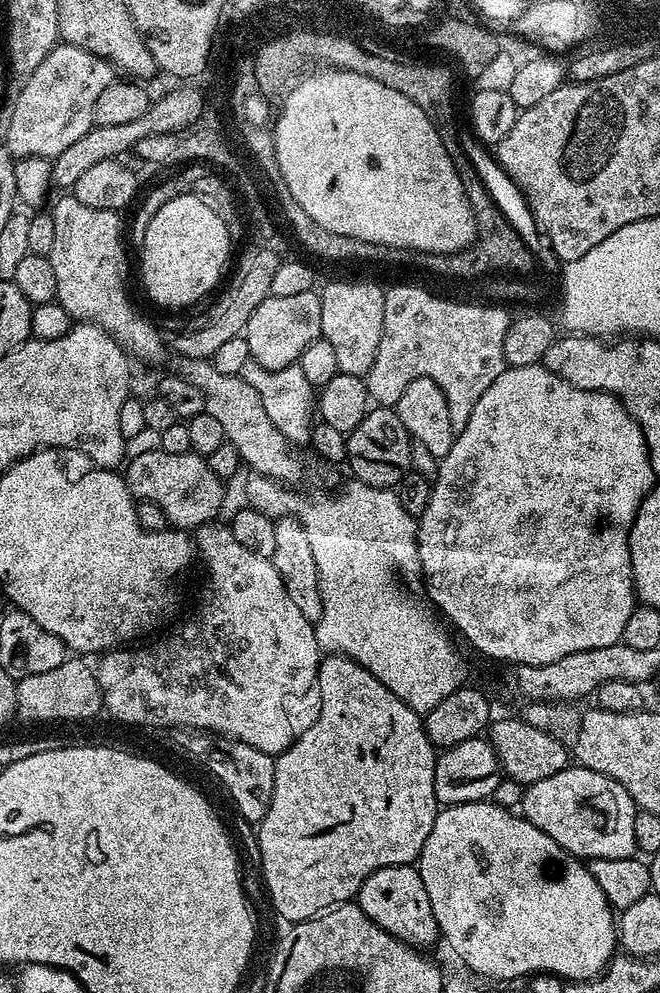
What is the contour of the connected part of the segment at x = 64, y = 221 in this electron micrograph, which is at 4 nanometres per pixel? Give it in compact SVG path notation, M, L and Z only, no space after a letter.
M70 194L64 196L56 205L50 208L54 218L54 247L47 256L50 266L54 266L54 279L58 285L56 291L56 303L66 309L72 315L73 321L97 324L102 330L106 330L120 344L120 347L128 353L129 357L145 360L148 364L156 364L164 356L164 340L160 332L144 316L136 313L134 305L128 301L128 292L124 289L124 244L126 236L120 233L121 213L110 210L94 210L94 206L86 206L78 202Z

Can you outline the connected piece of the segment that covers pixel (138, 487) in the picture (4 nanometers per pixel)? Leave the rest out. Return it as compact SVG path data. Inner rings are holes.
M159 450L138 454L127 461L128 489L137 501L154 502L166 514L169 525L176 530L195 530L213 523L224 504L225 481L210 470L207 459L189 450L182 454L166 454Z

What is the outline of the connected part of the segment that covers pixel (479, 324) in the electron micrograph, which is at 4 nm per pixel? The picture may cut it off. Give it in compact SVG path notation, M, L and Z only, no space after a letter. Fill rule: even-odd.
M396 284L384 294L384 313L382 314L382 342L378 342L378 354L374 354L374 366L370 366L366 383L369 389L404 388L414 378L430 378L438 382L450 406L450 426L453 432L461 432L470 422L470 413L482 394L490 387L490 382L498 378L506 367L502 354L502 342L506 342L506 330L512 316L507 307L496 302L461 302L459 299L443 300L424 288L415 288L412 284Z

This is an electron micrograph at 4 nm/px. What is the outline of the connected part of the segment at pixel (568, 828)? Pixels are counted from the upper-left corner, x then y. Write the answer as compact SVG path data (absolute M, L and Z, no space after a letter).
M569 766L542 782L527 785L519 806L525 820L529 820L542 834L550 834L564 852L585 862L598 858L630 858L638 849L634 838L634 818L637 806L610 778L589 768Z

